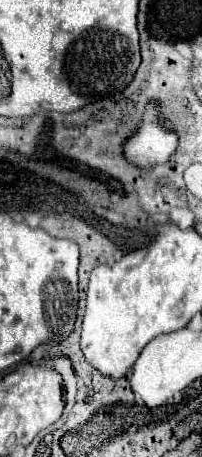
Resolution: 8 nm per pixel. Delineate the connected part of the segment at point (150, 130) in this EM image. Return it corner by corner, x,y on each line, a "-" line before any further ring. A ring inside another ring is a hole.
148,105
142,125
136,131
134,137
128,139
124,153
126,159
134,165
140,165
144,169
150,169
156,163
168,161
168,157
176,149
176,135
170,133
166,127
162,127
158,119
158,105

